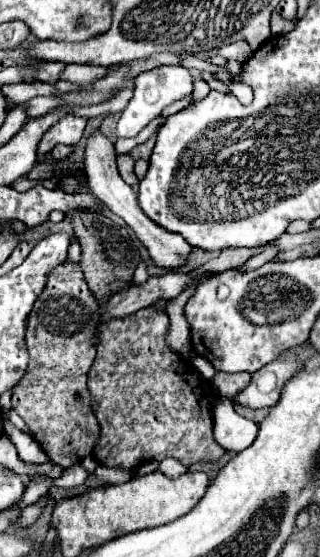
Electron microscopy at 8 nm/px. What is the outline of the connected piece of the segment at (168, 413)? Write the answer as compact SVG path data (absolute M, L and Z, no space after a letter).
M142 308L130 316L102 322L98 326L98 354L92 366L92 400L94 414L100 422L100 436L92 450L92 456L102 466L114 466L120 470L132 470L150 460L164 460L168 456L176 458L184 466L196 462L220 460L226 450L214 440L212 432L212 406L216 392L212 384L204 380L186 358L180 358L168 344L168 314Z

